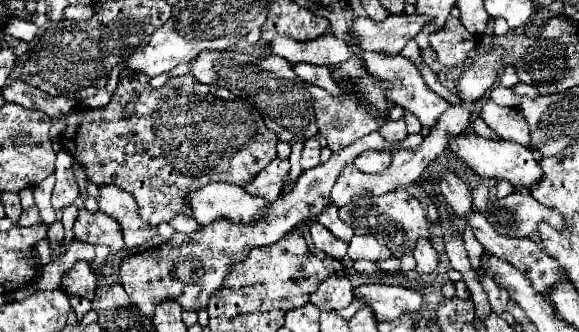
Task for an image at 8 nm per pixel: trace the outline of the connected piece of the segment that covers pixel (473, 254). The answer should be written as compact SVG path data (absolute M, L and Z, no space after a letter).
M465 228L465 234L463 234L463 242L465 242L465 250L467 250L467 256L471 261L472 268L478 272L480 264L481 252L483 252L483 246L475 240L471 228Z

